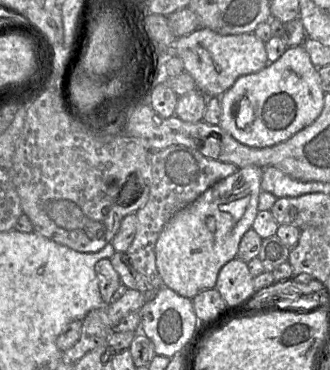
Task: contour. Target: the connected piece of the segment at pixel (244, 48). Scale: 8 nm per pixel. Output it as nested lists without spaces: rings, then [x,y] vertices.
[[[200,27],[178,37],[174,48],[184,63],[185,71],[195,80],[197,89],[207,97],[222,96],[240,76],[256,73],[269,64],[266,44],[254,33],[221,35],[207,27]]]

